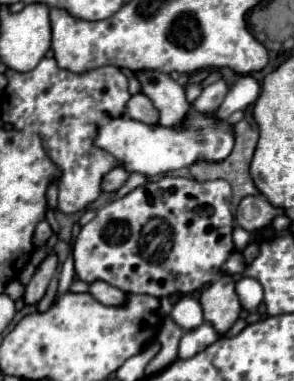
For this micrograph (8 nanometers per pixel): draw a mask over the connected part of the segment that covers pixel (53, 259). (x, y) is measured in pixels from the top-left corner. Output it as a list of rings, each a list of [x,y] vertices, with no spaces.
[[[49,253],[43,263],[35,269],[29,285],[25,287],[25,303],[29,305],[35,305],[47,291],[47,285],[51,281],[51,277],[55,275],[57,271],[57,255],[55,253]]]

